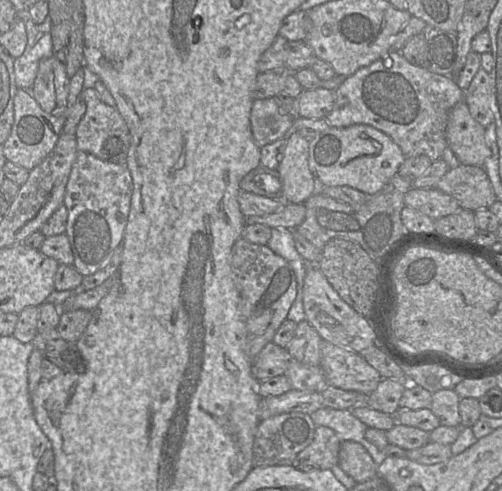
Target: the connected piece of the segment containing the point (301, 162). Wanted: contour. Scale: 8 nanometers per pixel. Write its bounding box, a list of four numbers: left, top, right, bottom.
[277,131,317,204]

